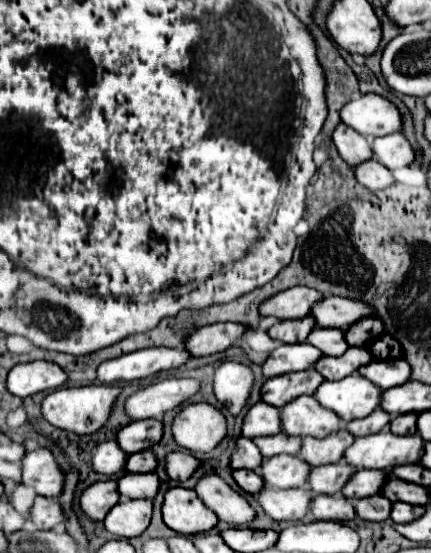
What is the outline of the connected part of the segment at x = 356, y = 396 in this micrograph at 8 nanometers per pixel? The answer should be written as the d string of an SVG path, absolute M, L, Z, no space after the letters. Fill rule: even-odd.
M354 372L338 382L324 382L314 396L322 406L340 414L344 422L350 422L366 418L370 412L380 408L382 390L362 374Z

